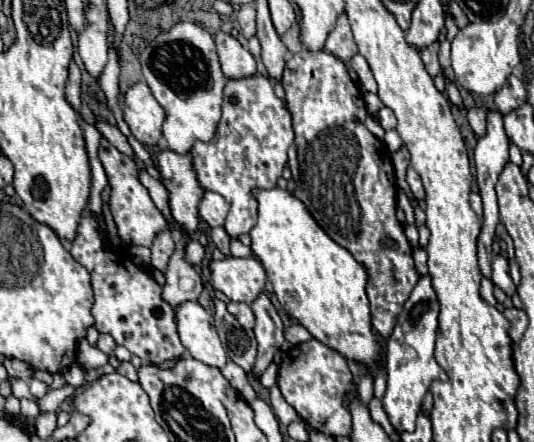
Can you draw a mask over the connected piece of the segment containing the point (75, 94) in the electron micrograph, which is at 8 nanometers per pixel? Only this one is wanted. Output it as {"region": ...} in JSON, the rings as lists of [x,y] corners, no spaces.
{"region":[[[72,61],[68,67],[70,79],[66,83],[66,101],[74,107],[74,111],[80,115],[80,67]]]}

